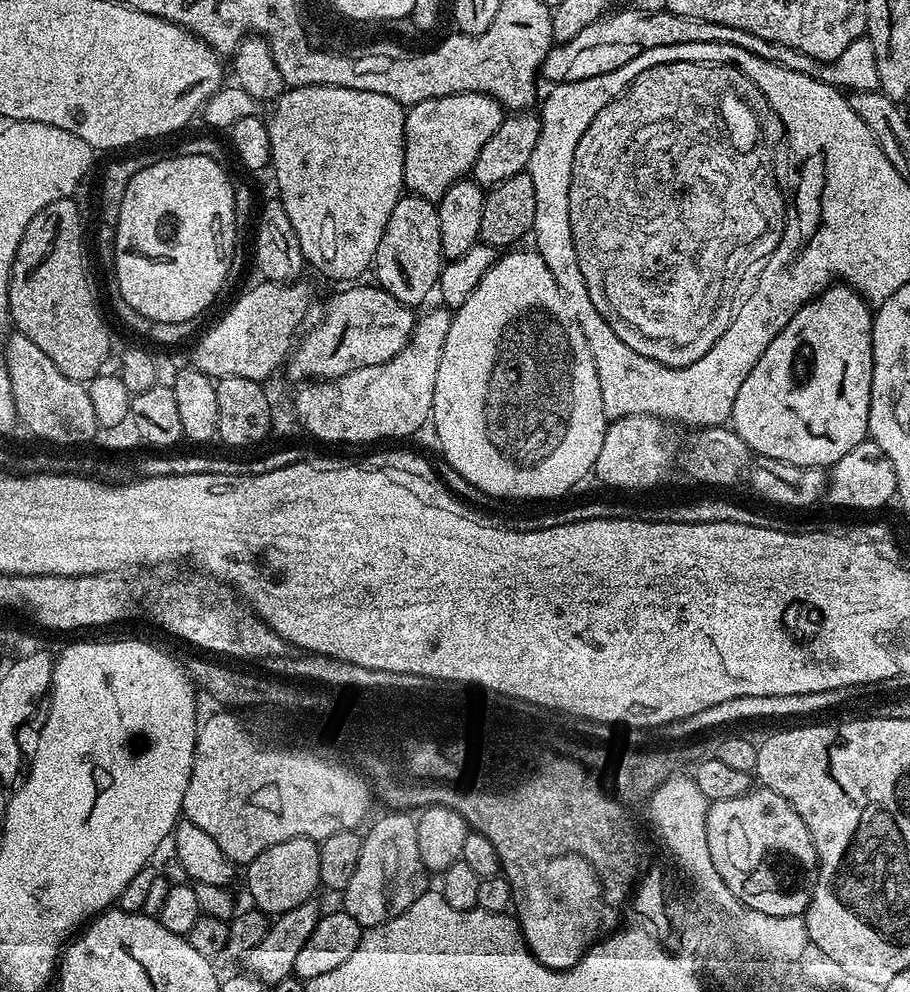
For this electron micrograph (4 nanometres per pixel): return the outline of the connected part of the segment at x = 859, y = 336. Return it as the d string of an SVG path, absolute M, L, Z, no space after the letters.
M845 283L829 286L820 293L816 299L803 304L796 311L794 318L790 320L783 330L766 346L762 358L746 374L746 382L738 390L738 398L734 398L734 410L732 411L731 427L746 442L746 446L767 459L778 459L794 466L814 466L815 468L827 469L837 464L854 446L858 446L868 436L868 419L870 418L870 398L872 397L872 318L874 312L867 300L854 288L849 288Z

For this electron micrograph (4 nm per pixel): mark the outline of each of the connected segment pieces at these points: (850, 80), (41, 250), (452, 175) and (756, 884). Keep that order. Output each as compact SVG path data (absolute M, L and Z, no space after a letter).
M626 8L622 12L611 14L605 14L599 20L590 22L590 26L586 26L586 30L581 30L575 38L570 38L570 42L566 42L565 44L553 43L551 50L548 51L544 59L544 67L542 69L543 79L552 80L548 82L563 82L569 79L571 75L570 70L575 64L576 59L583 52L592 52L595 48L628 48L631 44L636 44L635 47L641 49L653 48L654 46L672 46L674 44L681 44L682 42L718 42L719 44L729 44L730 46L742 46L742 50L750 50L750 54L754 54L758 58L766 58L778 66L786 66L790 70L798 70L807 76L814 76L824 84L830 84L834 88L847 90L849 93L880 91L878 62L874 58L874 42L870 42L867 35L862 35L854 42L850 42L850 46L846 46L846 50L842 50L842 54L836 60L816 63L806 54L795 52L792 48L782 46L780 42L766 42L766 38L758 38L758 34L750 34L746 30L738 30L734 26L722 26L714 22L706 22L702 18L686 18L685 16L679 16L667 10L661 10L659 12L656 8Z
M72 198L50 202L50 206L34 214L30 226L26 226L12 263L8 315L11 327L38 346L66 378L87 382L105 371L104 363L112 352L112 332L104 321L100 300L92 289L88 248L84 245L84 216L76 202Z
M463 92L453 96L439 96L421 104L411 105L404 118L404 186L413 196L433 202L450 190L450 186L471 173L478 158L478 150L486 146L490 134L504 121L505 109L494 98L482 92Z
M749 790L744 796L738 798L726 798L725 800L714 800L709 803L708 813L706 814L706 842L710 844L708 855L716 857L716 864L719 864L720 873L724 879L723 884L730 889L731 895L738 898L739 903L743 904L745 909L754 912L757 908L762 908L765 912L775 912L778 916L799 916L799 909L807 906L807 884L811 883L813 861L816 858L816 847L812 841L810 830L806 822L794 810L794 806L786 798L779 796L777 792L767 790Z

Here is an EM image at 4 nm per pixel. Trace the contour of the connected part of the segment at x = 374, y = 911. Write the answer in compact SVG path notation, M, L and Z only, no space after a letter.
M408 814L384 816L372 829L363 833L362 854L350 886L342 893L343 911L360 923L361 929L377 928L382 922L402 914L429 887L430 873L418 854L416 820Z

